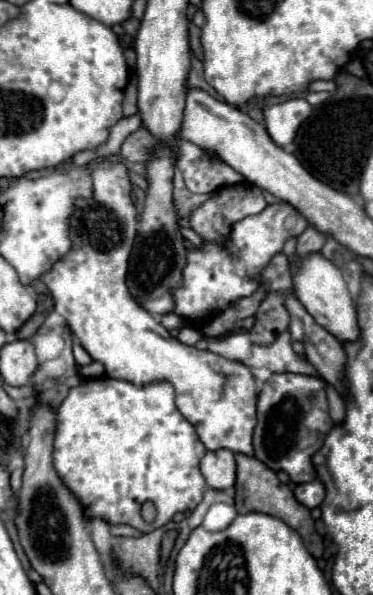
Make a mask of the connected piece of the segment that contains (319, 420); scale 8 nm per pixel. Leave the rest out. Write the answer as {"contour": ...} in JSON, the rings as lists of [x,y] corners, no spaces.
{"contour":[[[273,373],[263,385],[257,403],[257,427],[253,433],[255,457],[273,471],[285,471],[291,481],[307,483],[315,479],[311,455],[323,445],[325,433],[333,427],[327,409],[323,381],[297,373]]]}

